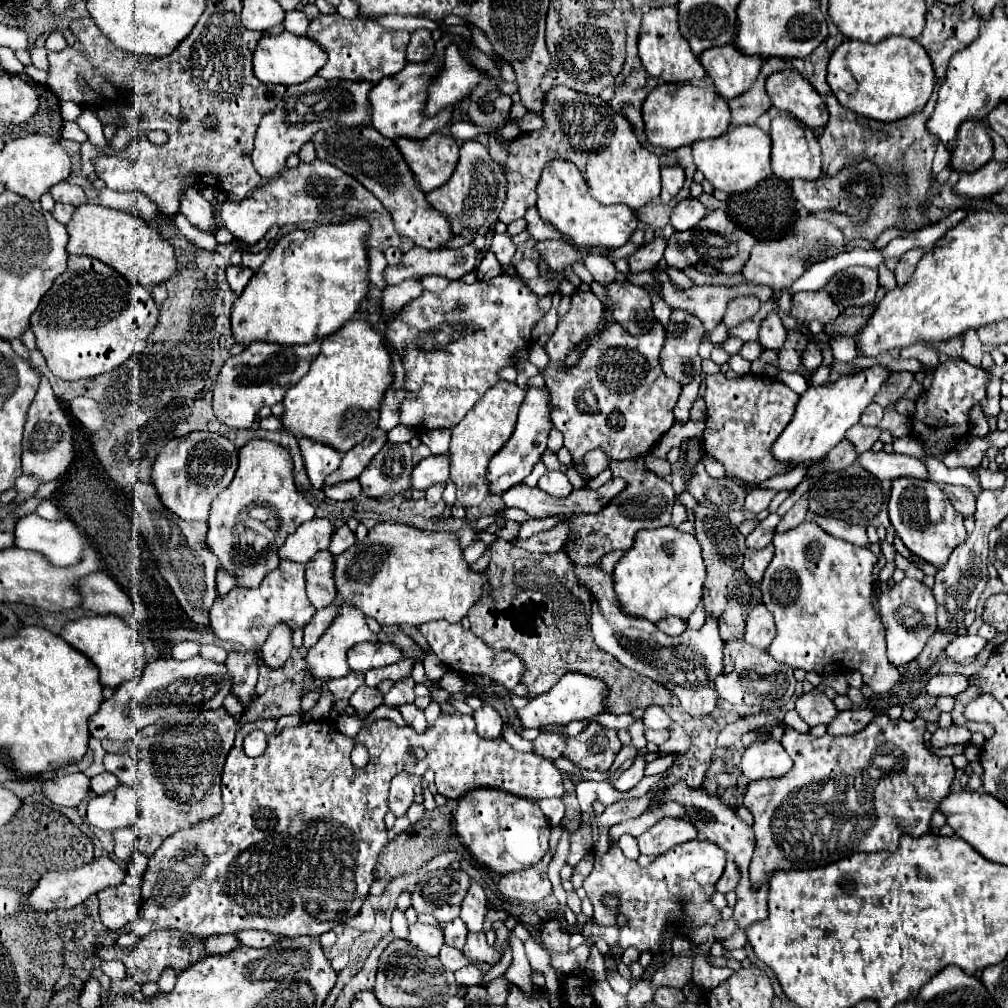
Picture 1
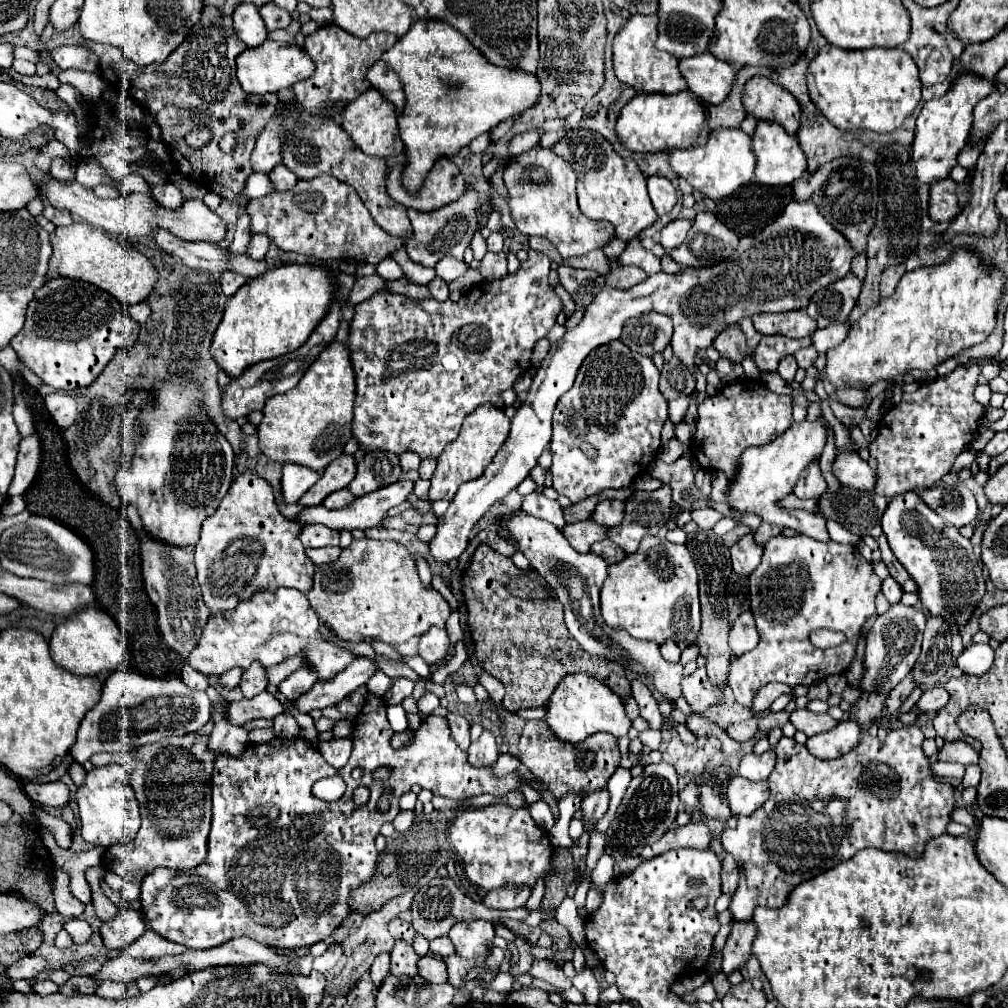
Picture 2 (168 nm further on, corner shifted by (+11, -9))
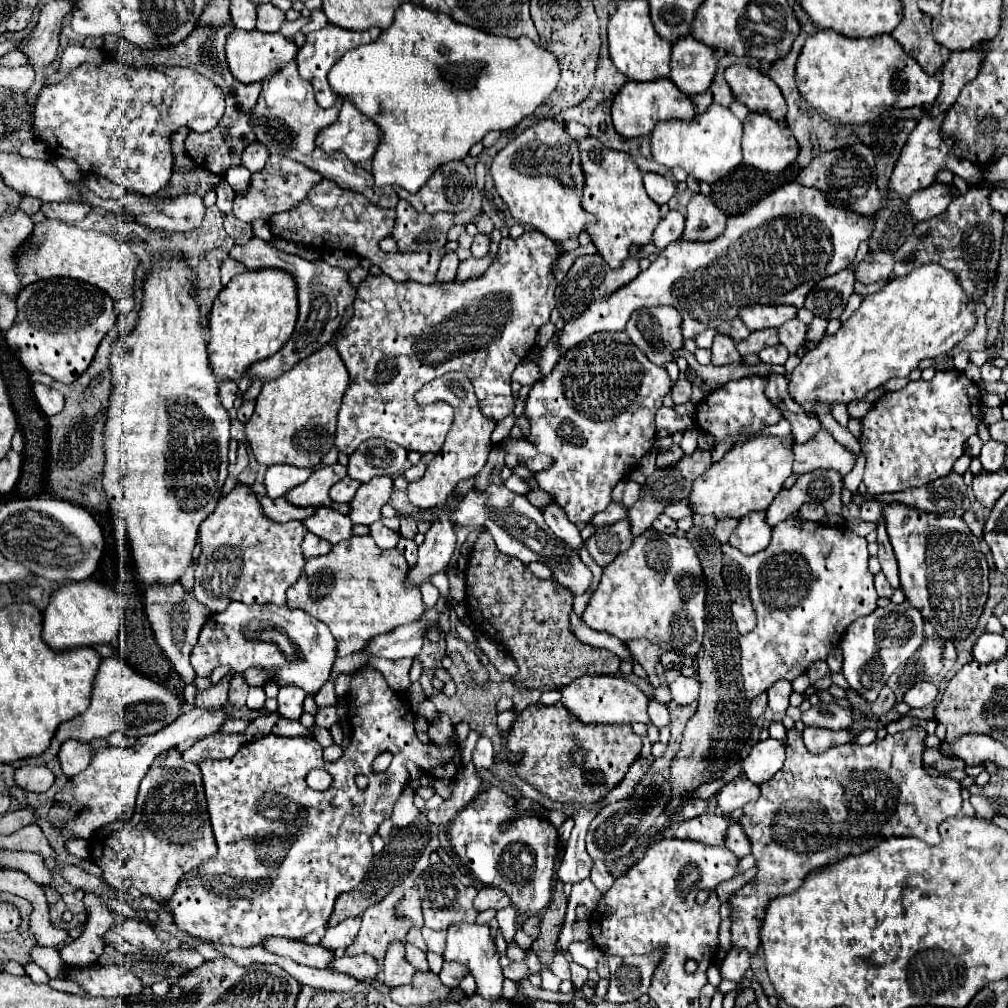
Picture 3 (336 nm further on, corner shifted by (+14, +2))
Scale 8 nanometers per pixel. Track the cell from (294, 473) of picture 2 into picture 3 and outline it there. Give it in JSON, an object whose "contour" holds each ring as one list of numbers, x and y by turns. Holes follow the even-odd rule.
{"contour":[[270,466,266,472,266,490,270,498,286,496,294,486,308,480,312,470,298,470,294,466]]}

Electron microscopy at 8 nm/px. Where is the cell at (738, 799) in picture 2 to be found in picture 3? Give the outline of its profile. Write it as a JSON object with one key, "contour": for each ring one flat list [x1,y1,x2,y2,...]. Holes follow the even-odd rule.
{"contour":[[738,778,728,782,720,792,718,792,718,808,724,814,730,814,736,808,744,808,748,802,754,802,760,798,760,788,758,784]]}

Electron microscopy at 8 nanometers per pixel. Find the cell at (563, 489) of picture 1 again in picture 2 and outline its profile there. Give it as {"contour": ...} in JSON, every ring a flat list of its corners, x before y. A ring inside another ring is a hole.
{"contour":[[531,493,531,495,523,497,523,511,533,515,533,517,539,517,539,519,545,519,545,521,553,523,557,529,565,527,561,505,553,499,547,499,545,495]]}

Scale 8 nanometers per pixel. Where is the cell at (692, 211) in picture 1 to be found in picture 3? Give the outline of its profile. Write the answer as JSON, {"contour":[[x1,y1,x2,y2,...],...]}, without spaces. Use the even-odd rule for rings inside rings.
{"contour":[[670,210,656,226,654,230,654,244,658,248,666,248,668,244,676,242,682,238,682,230,684,230,684,216,676,210]]}

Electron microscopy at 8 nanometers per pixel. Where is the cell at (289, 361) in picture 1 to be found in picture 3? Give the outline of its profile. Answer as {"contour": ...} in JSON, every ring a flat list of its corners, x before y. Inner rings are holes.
{"contour":[[252,238,246,244,236,244,230,250,230,258,242,262,246,266,246,270,260,270,260,268,280,268,280,270,286,270,298,282,300,312,298,312,296,330,292,332,290,340,276,354,256,362,256,364,252,364,246,370,246,378,250,382,260,380,262,384,266,384,266,382,282,376,284,372,292,370,294,364,298,364,300,360,308,358,310,354,320,350,324,344,328,344,332,340,332,336,338,332,338,328,340,328,340,320,344,316,346,306,352,304,354,296,356,296,356,288,350,284,350,278,348,278,346,270,334,268,334,266,326,264,324,260,312,260,310,262,310,260,306,260,302,256,280,252,272,244,268,244,268,242,260,240,260,238]]}

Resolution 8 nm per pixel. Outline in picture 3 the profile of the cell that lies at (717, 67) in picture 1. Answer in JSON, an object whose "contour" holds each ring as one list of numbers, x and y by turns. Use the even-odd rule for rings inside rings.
{"contour":[[692,36,680,38,672,46,672,82,688,96,696,96,706,92,718,68,718,60,714,56,714,48,694,40]]}

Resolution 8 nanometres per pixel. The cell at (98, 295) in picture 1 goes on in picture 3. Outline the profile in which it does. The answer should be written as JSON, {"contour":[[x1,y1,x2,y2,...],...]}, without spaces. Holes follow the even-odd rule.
{"contour":[[48,278,34,282,16,298,18,316,6,332,8,346,16,352,22,366,42,372,58,382,74,382,92,362,100,340,114,328,118,314,114,300,100,288,74,278]]}

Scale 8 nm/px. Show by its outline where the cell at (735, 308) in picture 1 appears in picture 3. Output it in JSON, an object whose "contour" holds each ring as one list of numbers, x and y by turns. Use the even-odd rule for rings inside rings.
{"contour":[[716,334,714,344,712,344,712,364,722,366,722,364,742,364,742,356,736,350,734,340,728,334]]}

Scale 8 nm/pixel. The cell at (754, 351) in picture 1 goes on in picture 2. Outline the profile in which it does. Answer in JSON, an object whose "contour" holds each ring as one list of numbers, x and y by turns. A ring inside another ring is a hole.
{"contour":[[719,359,715,363,715,371,717,371,717,375,719,375,719,379,721,379,723,385,729,385,733,381,743,379,743,369,737,363,731,363,727,359]]}

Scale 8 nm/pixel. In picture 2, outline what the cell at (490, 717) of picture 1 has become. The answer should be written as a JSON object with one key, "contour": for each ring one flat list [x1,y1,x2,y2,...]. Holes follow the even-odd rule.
{"contour":[[483,731,477,741,471,743,469,747,469,763,473,767,489,767,497,761,499,749,497,749,497,739,491,731]]}

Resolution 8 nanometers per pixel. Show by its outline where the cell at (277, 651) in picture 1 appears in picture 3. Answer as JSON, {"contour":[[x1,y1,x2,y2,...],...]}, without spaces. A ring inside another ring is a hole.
{"contour":[[234,674,232,676,232,682,230,682,230,692,228,692,228,698,232,704,236,706,244,706,246,704,246,696,248,696,248,682,244,678,244,674]]}

